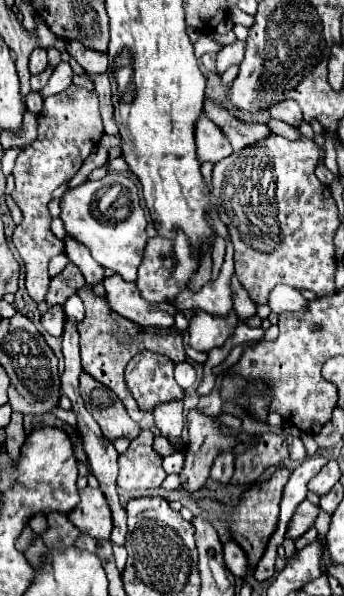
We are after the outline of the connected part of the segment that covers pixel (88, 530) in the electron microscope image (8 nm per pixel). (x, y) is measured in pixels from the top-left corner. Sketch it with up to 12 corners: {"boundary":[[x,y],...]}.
{"boundary":[[100,489],[80,491],[68,513],[80,533],[110,539],[112,515]]}

